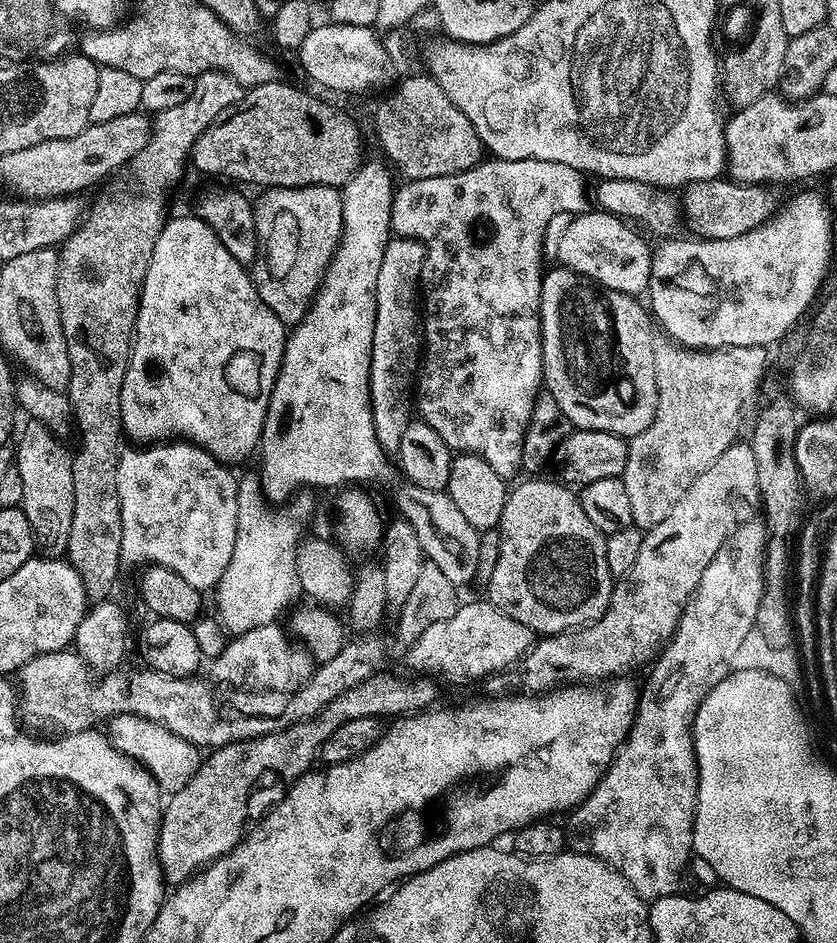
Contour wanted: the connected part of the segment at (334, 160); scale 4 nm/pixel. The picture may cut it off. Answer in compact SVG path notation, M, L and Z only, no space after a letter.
M277 78L265 84L259 84L247 89L244 97L238 102L234 102L234 106L222 110L222 114L218 114L218 118L214 118L214 122L210 122L210 126L206 126L206 130L200 135L198 142L194 142L190 157L191 167L194 166L202 172L218 172L222 176L229 176L232 180L245 180L248 184L260 184L259 187L261 189L301 188L302 186L310 186L311 184L321 184L322 186L343 189L347 185L348 180L359 173L362 168L360 166L360 159L364 156L364 140L360 137L359 126L342 109L335 108L334 105L327 104L324 100L312 100L308 93L302 92L290 84L283 84L282 80Z

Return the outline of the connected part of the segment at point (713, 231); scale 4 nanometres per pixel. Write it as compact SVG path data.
M728 178L703 180L683 189L682 216L688 219L695 235L702 240L729 240L738 234L746 234L765 224L778 207L778 199L771 187L759 184L738 184Z

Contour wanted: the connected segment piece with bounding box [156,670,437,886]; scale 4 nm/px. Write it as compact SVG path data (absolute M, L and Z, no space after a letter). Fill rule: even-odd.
M384 670L377 671L358 682L350 690L338 694L334 702L312 717L310 720L297 720L288 722L288 725L277 727L275 732L267 732L255 736L252 740L239 740L221 748L213 748L201 759L200 768L182 786L182 790L171 793L167 797L160 817L160 841L156 847L156 855L160 858L160 869L164 872L164 879L169 885L175 886L184 883L189 876L200 871L206 864L212 863L218 857L224 856L239 842L246 831L249 821L255 822L271 810L279 800L288 792L288 787L313 767L312 759L318 756L318 749L340 724L354 718L396 718L401 714L411 713L413 710L424 710L435 705L436 688L431 679L416 678L420 680L403 680L400 676L387 676Z

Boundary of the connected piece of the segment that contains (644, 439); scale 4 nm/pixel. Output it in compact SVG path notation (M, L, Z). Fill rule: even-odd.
M660 334L653 339L654 378L658 386L658 406L654 422L642 430L642 434L628 440L628 457L623 474L626 498L629 499L632 524L641 530L654 527L672 509L686 489L729 447L728 423L736 408L744 404L744 399L756 388L756 383L764 376L768 364L764 348L685 348L675 340Z

